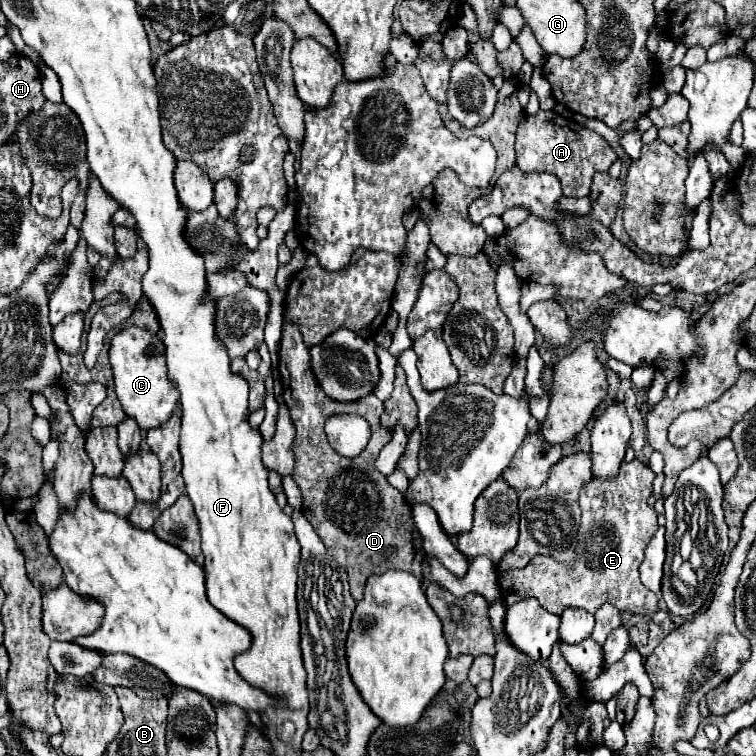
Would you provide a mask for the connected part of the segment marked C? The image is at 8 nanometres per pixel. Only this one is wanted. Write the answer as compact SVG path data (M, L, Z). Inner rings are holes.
M135 325L125 327L111 339L109 361L113 369L115 391L123 405L123 411L133 417L145 431L163 425L179 403L179 391L167 377L163 341L153 333L147 333L147 329Z

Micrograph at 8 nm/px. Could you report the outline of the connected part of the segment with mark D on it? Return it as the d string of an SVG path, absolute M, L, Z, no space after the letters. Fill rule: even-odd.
M295 325L285 327L279 349L279 371L285 389L285 405L295 425L295 441L291 447L295 467L291 477L301 489L301 511L321 537L331 557L335 557L335 561L339 561L339 565L347 569L351 597L355 601L361 601L367 577L373 573L385 573L389 569L409 571L419 581L423 581L421 563L425 559L425 553L423 541L419 541L419 533L415 533L411 521L411 507L407 505L403 495L393 485L389 485L385 475L375 469L379 451L391 441L389 429L379 421L383 403L373 393L357 403L339 403L329 399L323 389L319 389L319 383L311 373L309 349L307 345L303 345L301 333L299 329L295 329ZM341 413L351 413L367 419L373 431L367 449L355 459L337 455L337 451L329 447L327 435L323 431L325 421Z

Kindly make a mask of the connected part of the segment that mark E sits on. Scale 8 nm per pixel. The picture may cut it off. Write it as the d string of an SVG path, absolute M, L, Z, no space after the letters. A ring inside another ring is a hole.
M639 459L619 465L619 475L613 479L593 477L581 487L579 507L581 519L593 519L593 533L583 535L583 545L577 547L577 561L573 565L561 563L547 555L535 555L525 569L511 569L501 575L501 589L507 603L535 597L547 611L561 615L567 607L579 607L595 613L603 603L615 605L619 611L653 615L659 607L659 597L649 591L639 579L639 565L643 549L653 537L657 515L647 507L647 497L653 493L655 473Z

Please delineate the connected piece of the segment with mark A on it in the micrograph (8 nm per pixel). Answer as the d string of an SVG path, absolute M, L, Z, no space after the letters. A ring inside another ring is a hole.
M537 111L535 115L525 115L517 129L515 141L517 167L525 173L549 171L557 175L565 197L587 197L591 191L591 181L597 171L609 171L609 167L619 159L611 145L597 135L593 129L579 125L577 121L565 119L555 111Z

